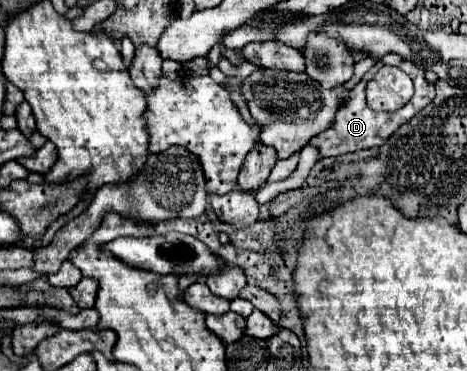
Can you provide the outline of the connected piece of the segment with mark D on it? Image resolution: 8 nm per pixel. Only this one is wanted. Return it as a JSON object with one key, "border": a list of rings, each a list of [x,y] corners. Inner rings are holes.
{"border":[[[383,56],[383,60],[379,62],[379,66],[397,66],[401,68],[403,72],[409,74],[409,78],[415,82],[415,94],[413,98],[399,110],[395,112],[375,112],[375,110],[369,110],[367,102],[365,102],[365,86],[367,82],[361,80],[347,96],[345,104],[339,108],[337,116],[335,116],[335,124],[331,128],[327,128],[325,132],[321,132],[319,136],[311,138],[309,144],[315,146],[319,150],[319,158],[329,158],[329,156],[341,156],[341,154],[349,154],[349,152],[357,152],[357,150],[365,150],[365,148],[373,148],[373,146],[379,146],[383,144],[399,126],[403,126],[407,120],[411,120],[419,110],[423,110],[433,98],[435,98],[435,86],[429,84],[425,80],[425,74],[421,68],[417,68],[415,64],[403,60],[401,56]]]}

